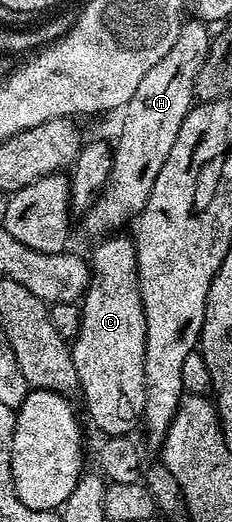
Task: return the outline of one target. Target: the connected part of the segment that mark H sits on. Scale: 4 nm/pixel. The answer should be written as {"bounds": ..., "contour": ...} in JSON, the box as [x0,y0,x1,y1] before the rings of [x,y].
{"bounds":[82,21,208,237],"contour":[[[187,21],[180,26],[173,49],[169,49],[169,53],[165,53],[165,57],[161,57],[161,61],[157,61],[157,65],[153,65],[145,77],[141,77],[133,97],[125,104],[119,147],[117,143],[111,161],[111,177],[103,184],[103,190],[94,204],[82,216],[83,227],[91,235],[103,237],[114,232],[111,231],[114,227],[123,227],[130,219],[132,222],[149,201],[153,181],[157,181],[157,173],[161,173],[161,165],[165,165],[169,149],[173,149],[173,141],[177,141],[177,133],[193,106],[195,75],[199,71],[199,64],[207,58],[208,24],[194,22]]]}

